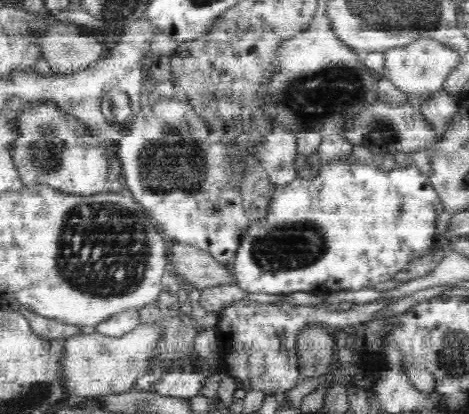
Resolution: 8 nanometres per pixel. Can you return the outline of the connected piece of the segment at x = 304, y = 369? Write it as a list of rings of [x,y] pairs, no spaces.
[[[308,327],[306,331],[302,331],[298,336],[295,347],[300,377],[305,379],[333,372],[333,369],[330,367],[330,363],[332,363],[332,347],[334,347],[334,342],[331,331],[321,329],[320,327]]]

